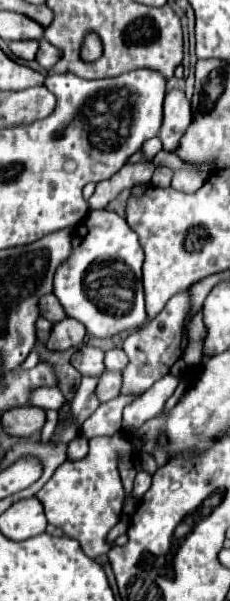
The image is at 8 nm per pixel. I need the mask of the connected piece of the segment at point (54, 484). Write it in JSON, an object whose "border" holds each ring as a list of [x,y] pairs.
{"border":[[[123,432],[111,438],[91,438],[89,456],[79,462],[67,460],[65,464],[61,464],[55,470],[53,478],[37,492],[37,498],[45,508],[47,522],[59,526],[67,536],[79,540],[83,552],[89,558],[97,558],[109,552],[105,536],[119,522],[119,514],[125,502],[125,490],[117,470],[117,456],[121,452],[135,452],[133,444],[127,442],[127,436]]]}

